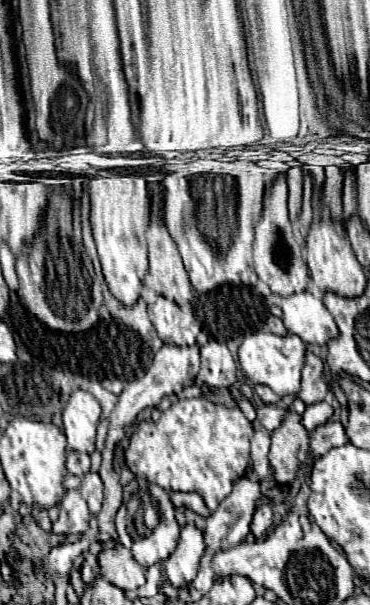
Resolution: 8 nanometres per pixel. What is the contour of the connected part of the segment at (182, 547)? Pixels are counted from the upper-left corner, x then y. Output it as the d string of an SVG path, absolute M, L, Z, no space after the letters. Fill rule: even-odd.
M185 524L181 528L175 552L163 562L167 580L175 586L189 584L199 572L199 564L205 548L207 544L203 530L199 530L195 524Z

